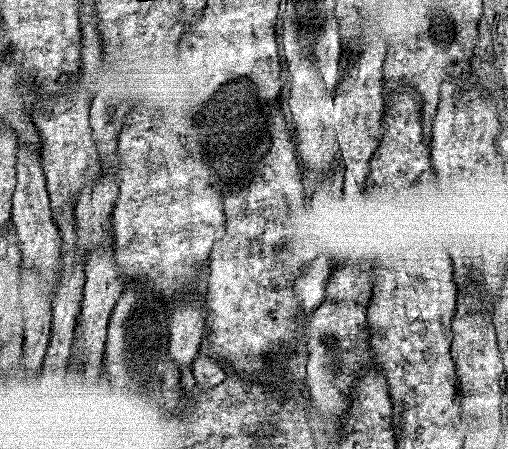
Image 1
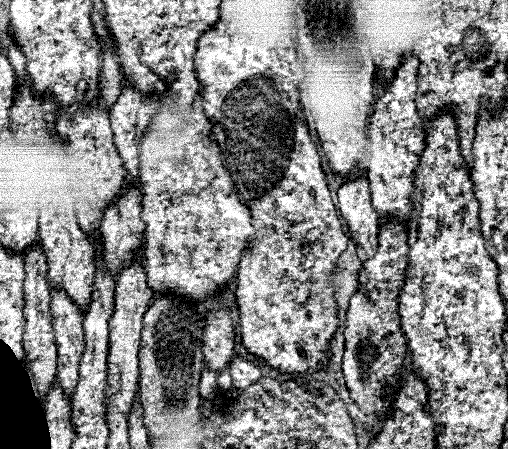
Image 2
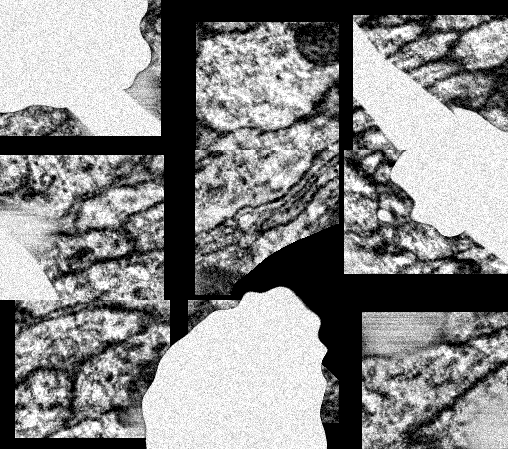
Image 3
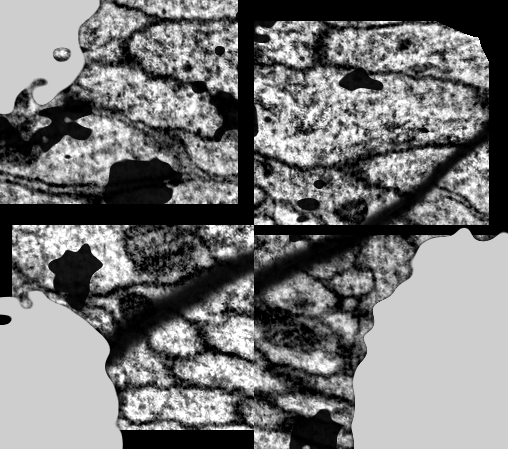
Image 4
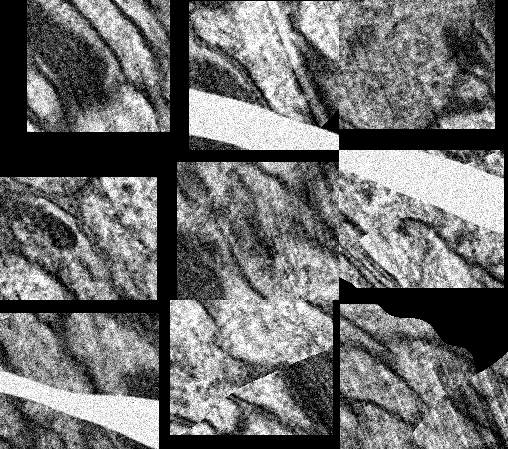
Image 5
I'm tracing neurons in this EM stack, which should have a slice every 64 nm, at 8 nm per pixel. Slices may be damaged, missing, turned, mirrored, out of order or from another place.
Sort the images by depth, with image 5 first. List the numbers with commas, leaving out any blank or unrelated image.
5, 2, 1, 4, 3

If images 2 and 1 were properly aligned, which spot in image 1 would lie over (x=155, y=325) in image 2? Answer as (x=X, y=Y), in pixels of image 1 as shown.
(x=122, y=323)

